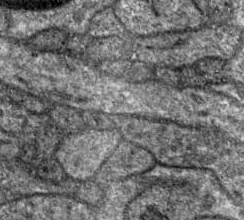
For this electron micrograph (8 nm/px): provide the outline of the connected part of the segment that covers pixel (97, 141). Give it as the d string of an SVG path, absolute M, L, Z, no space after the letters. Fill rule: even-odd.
M86 127L80 132L64 135L53 158L62 166L66 177L78 182L91 180L122 140L117 128L97 130Z

